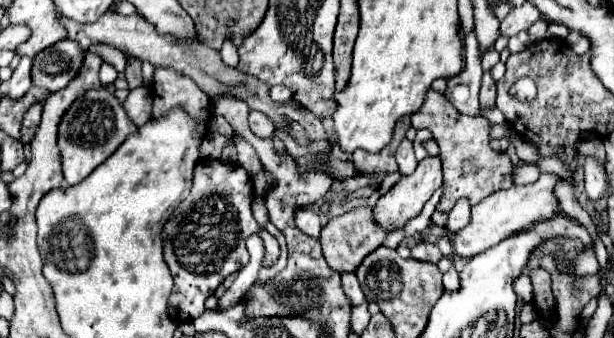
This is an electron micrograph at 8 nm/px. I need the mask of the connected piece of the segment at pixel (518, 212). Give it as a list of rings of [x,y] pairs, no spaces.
[[[542,173],[534,185],[512,185],[510,189],[496,191],[494,195],[486,197],[478,205],[474,205],[470,223],[452,235],[454,253],[462,259],[474,257],[474,255],[490,249],[492,245],[498,245],[500,241],[504,241],[504,237],[510,237],[512,233],[526,229],[528,225],[532,225],[532,221],[542,221],[542,219],[552,217],[552,213],[556,213],[556,209],[558,209],[558,199],[554,195],[554,185],[558,179],[560,177],[556,177],[556,175]]]

